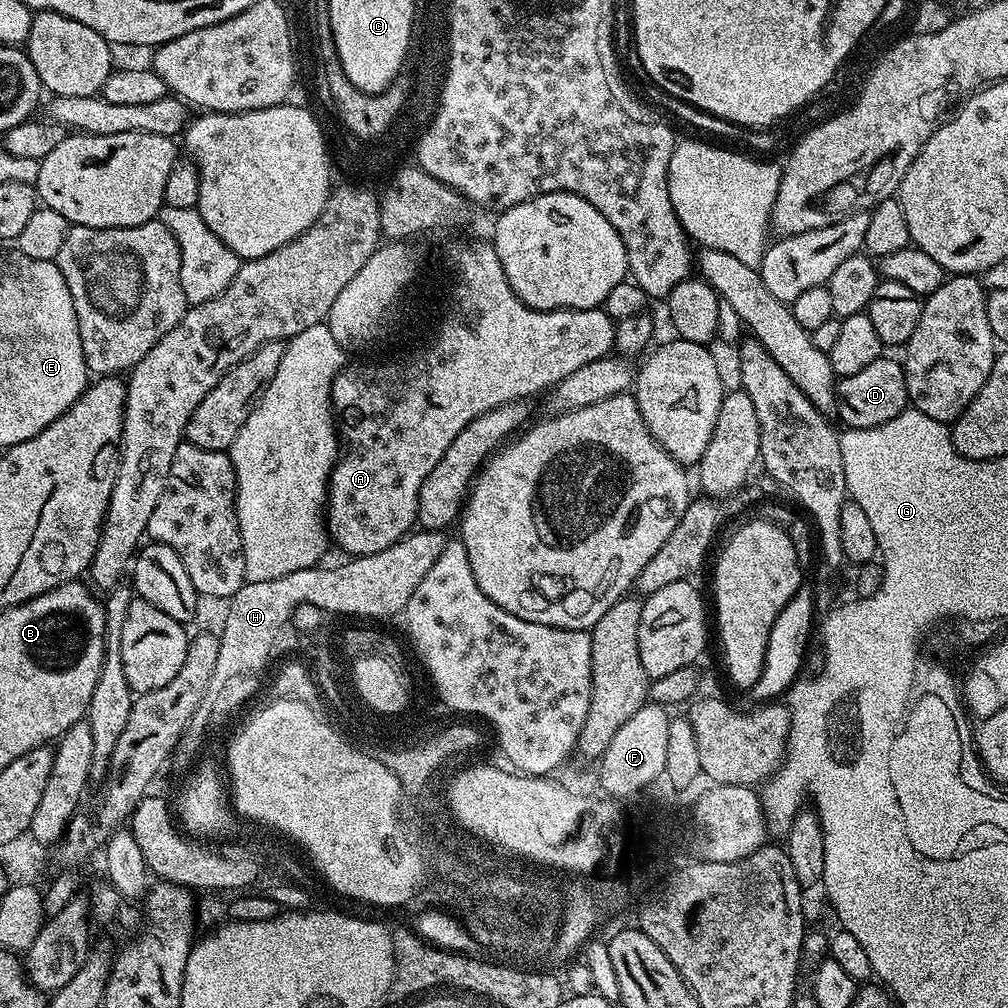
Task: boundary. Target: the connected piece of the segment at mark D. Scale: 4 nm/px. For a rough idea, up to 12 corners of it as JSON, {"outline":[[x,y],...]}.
{"outline":[[888,354],[839,377],[835,415],[873,428],[909,407],[904,366]]}

